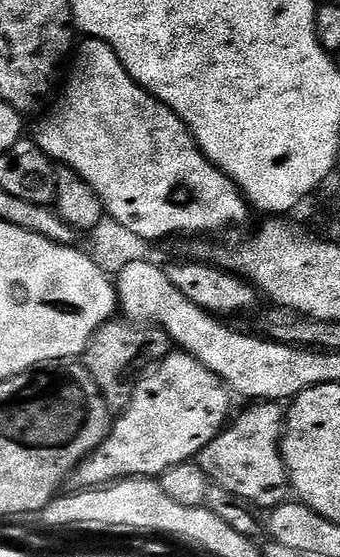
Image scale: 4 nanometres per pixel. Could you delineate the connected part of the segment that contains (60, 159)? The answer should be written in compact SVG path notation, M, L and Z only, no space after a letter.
M83 39L77 45L76 51L72 56L72 63L69 65L70 73L66 76L66 85L62 88L62 93L58 96L58 101L50 108L50 113L39 122L34 128L32 139L35 144L40 146L40 150L44 150L44 154L49 156L51 160L59 165L76 170L76 174L80 174L80 178L84 178L84 182L88 182L88 186L92 186L92 190L96 190L96 194L102 200L103 209L109 216L116 219L123 226L128 226L135 234L140 234L141 238L153 242L162 242L165 236L174 236L177 232L222 232L233 229L235 226L242 226L246 220L246 215L252 212L251 205L243 196L240 189L236 186L236 182L232 182L232 178L228 178L220 171L219 168L203 152L198 149L198 144L194 140L194 136L176 113L168 106L164 106L150 92L145 92L136 81L128 74L128 70L124 70L124 66L120 62L120 58L116 58L116 50L112 50L112 46L108 46L102 40Z

